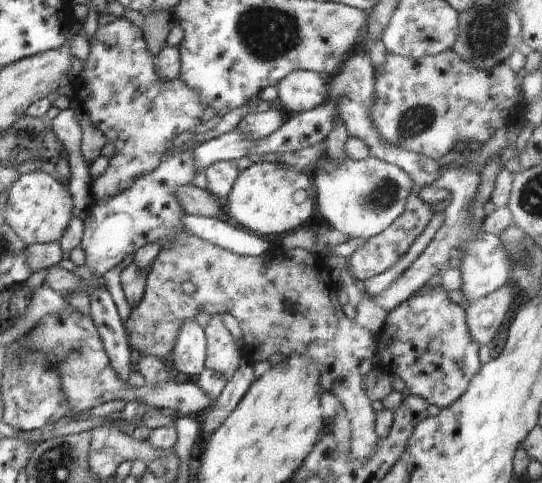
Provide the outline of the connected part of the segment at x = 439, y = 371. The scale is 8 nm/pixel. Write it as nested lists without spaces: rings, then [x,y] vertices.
[[[443,289],[412,295],[387,312],[382,328],[373,336],[379,346],[385,346],[385,340],[391,340],[383,350],[389,352],[389,373],[402,378],[411,395],[420,396],[428,405],[435,404],[440,409],[453,404],[467,390],[469,381],[482,365],[478,358],[480,346],[471,338],[466,325],[465,308],[451,302],[448,295]]]

